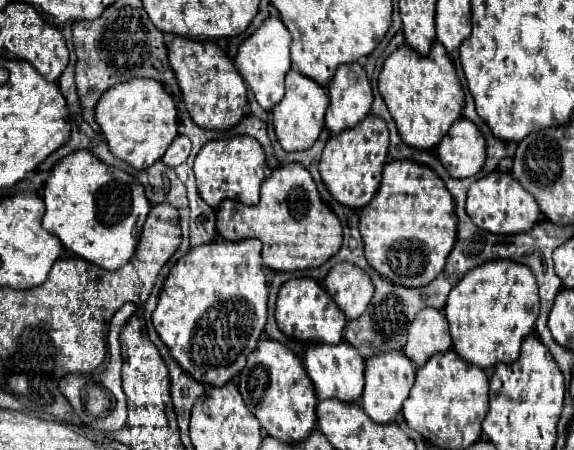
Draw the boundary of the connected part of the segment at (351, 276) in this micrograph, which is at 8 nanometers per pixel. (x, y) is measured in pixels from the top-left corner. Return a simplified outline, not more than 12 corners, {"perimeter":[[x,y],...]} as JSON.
{"perimeter":[[349,262],[331,268],[323,286],[347,320],[373,296],[371,278]]}

